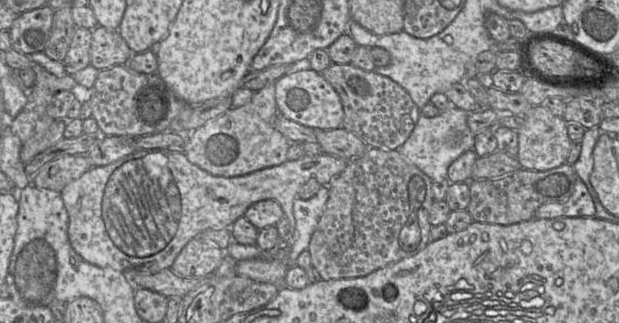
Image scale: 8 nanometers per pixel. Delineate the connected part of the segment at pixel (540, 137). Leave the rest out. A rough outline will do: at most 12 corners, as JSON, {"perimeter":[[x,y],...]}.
{"perimeter":[[543,105],[523,116],[522,168],[546,171],[566,162],[567,124]]}

